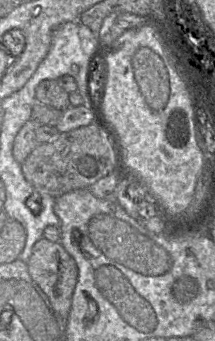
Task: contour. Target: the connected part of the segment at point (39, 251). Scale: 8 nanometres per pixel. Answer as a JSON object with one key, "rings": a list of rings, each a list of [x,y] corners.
{"rings":[[[41,238],[33,245],[27,267],[53,308],[67,319],[78,278],[75,260],[60,242]]]}

